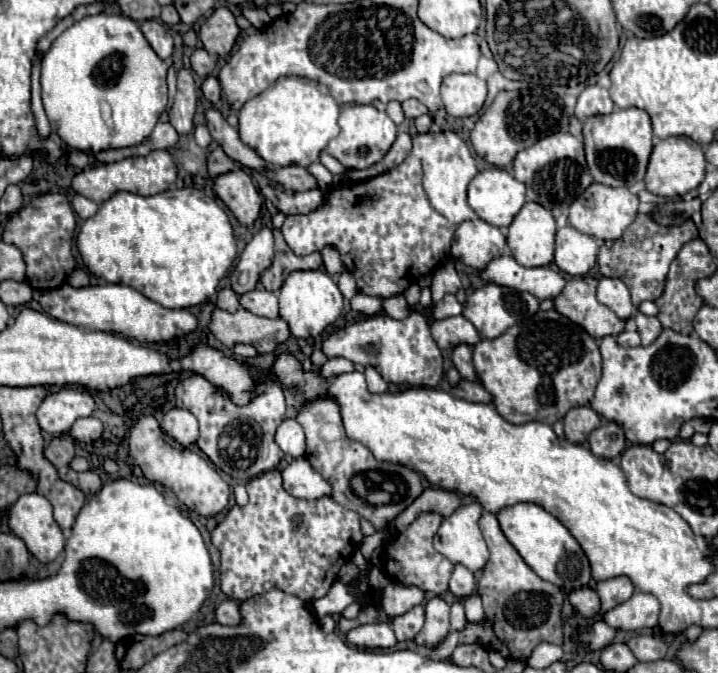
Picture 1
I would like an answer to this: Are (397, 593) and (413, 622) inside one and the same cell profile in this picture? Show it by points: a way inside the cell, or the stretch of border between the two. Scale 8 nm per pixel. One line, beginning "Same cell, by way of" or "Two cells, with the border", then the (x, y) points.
Two cells, with the border (389, 620), (392, 620), (395, 616), (399, 616), (399, 614), (405, 614), (405, 612), (408, 612), (411, 608), (413, 608), (413, 606), (424, 605)

